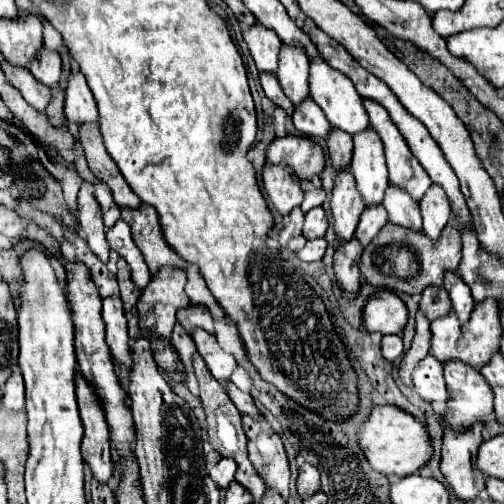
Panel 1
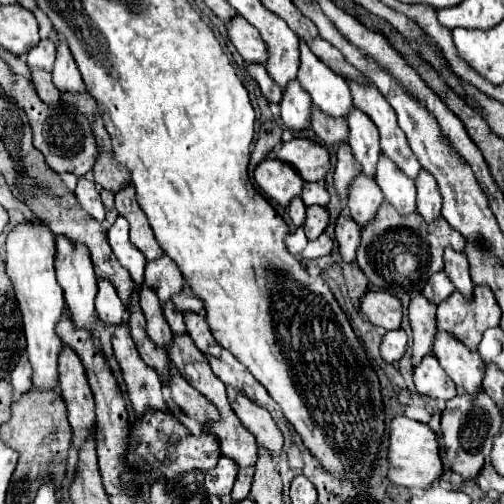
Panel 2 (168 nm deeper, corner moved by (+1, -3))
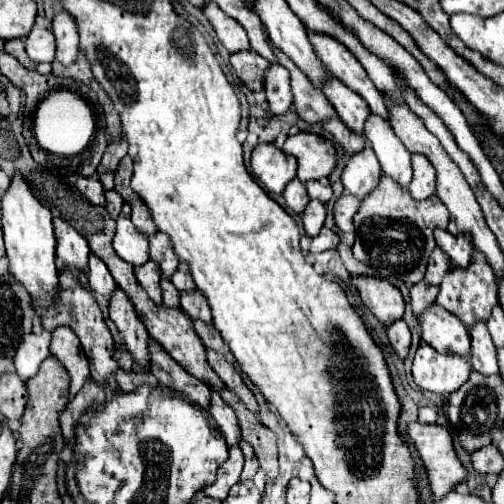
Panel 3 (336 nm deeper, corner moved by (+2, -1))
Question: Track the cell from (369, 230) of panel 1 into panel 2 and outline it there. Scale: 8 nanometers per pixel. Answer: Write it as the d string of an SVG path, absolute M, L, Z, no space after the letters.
M359 173L353 179L353 185L349 187L349 199L347 199L347 211L355 219L357 225L369 223L379 205L383 203L383 191L375 183L373 177L367 177L365 173Z

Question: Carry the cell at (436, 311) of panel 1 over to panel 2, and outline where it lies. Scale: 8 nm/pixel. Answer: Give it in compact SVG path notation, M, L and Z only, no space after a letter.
M443 271L431 275L431 277L427 279L425 287L423 287L423 295L429 297L429 301L433 301L433 303L441 303L441 301L443 301L445 297L449 297L449 293L453 293L453 291L455 291L455 287L453 287L451 279L449 279Z

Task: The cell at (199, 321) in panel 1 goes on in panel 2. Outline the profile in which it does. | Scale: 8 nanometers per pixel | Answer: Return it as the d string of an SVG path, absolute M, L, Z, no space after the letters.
M183 285L181 293L173 295L173 297L171 297L171 301L177 305L177 309L179 309L181 313L185 313L185 311L203 313L203 301L201 301L201 299L197 299L197 297L193 295L193 291L191 291L187 285Z

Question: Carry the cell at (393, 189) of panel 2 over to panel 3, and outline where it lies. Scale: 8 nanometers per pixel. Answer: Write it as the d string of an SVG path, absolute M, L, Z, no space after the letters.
M370 115L366 121L366 139L372 143L372 149L382 165L384 175L400 183L400 187L408 187L412 181L412 167L410 167L410 153L408 149L396 139L392 127L384 123L382 117Z

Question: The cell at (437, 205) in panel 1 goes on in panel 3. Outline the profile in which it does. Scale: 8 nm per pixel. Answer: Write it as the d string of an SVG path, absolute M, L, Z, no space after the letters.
M412 155L412 169L414 177L408 187L410 195L416 201L424 201L436 193L436 171L432 163L424 155Z

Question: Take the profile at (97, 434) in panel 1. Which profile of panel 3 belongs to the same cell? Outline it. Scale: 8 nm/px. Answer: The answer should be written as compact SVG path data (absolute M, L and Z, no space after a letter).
M60 327L52 333L50 341L50 353L60 359L64 369L70 375L70 401L74 395L84 387L84 383L90 379L88 371L88 359L84 351L80 351L80 343L76 341L76 335L68 327Z

